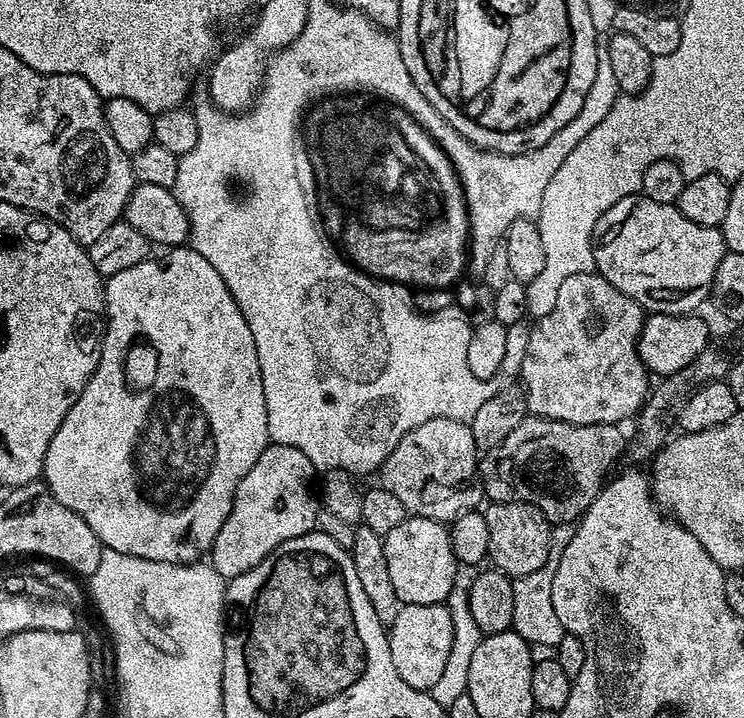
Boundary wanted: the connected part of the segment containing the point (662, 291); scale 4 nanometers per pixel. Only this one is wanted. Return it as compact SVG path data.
M643 194L627 196L594 226L592 253L596 271L610 286L634 298L645 313L661 312L687 316L700 310L712 294L714 274L726 249L720 228L698 226L680 213L675 204L654 202Z

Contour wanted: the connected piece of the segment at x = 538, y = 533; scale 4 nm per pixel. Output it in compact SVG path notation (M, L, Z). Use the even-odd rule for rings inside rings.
M492 502L483 509L486 526L490 530L488 555L495 571L509 578L531 574L547 561L551 546L550 525L540 508L526 502Z

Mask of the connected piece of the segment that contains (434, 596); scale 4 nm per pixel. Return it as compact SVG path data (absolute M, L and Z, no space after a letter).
M409 515L402 526L384 536L384 549L390 582L401 605L442 604L447 601L450 590L458 582L458 561L450 546L448 528L441 521Z

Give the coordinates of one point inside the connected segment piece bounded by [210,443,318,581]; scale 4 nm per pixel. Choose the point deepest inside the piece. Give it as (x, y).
(276, 501)

